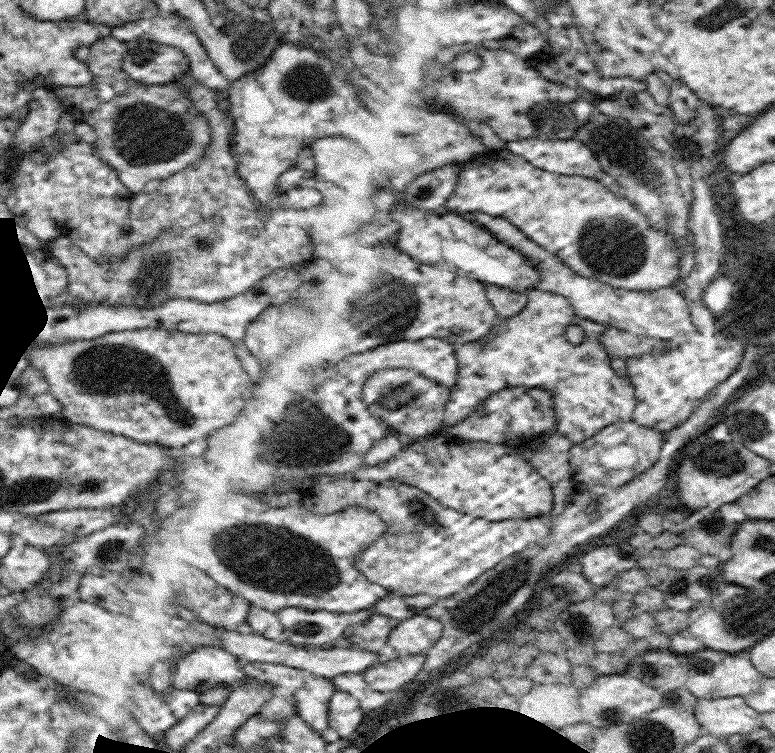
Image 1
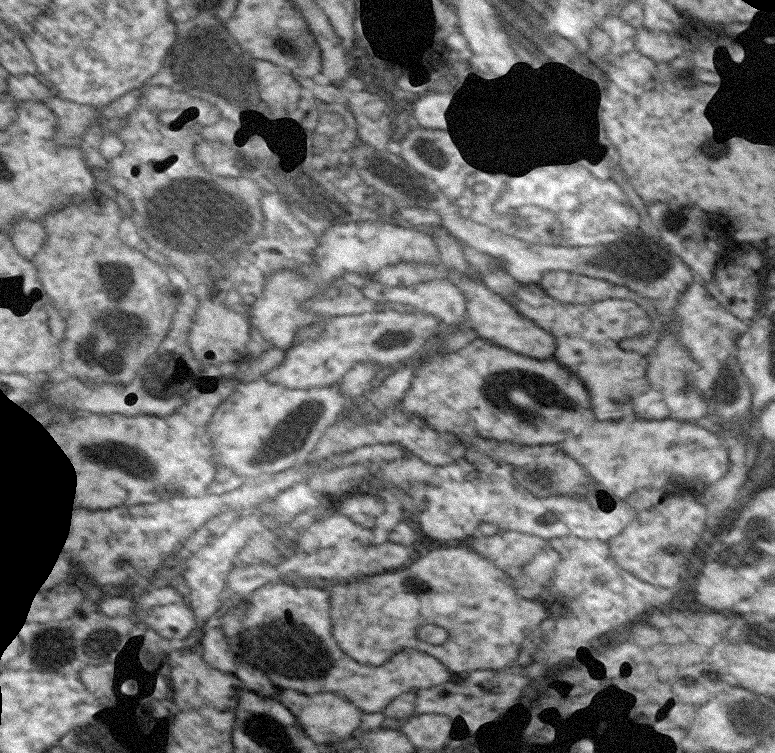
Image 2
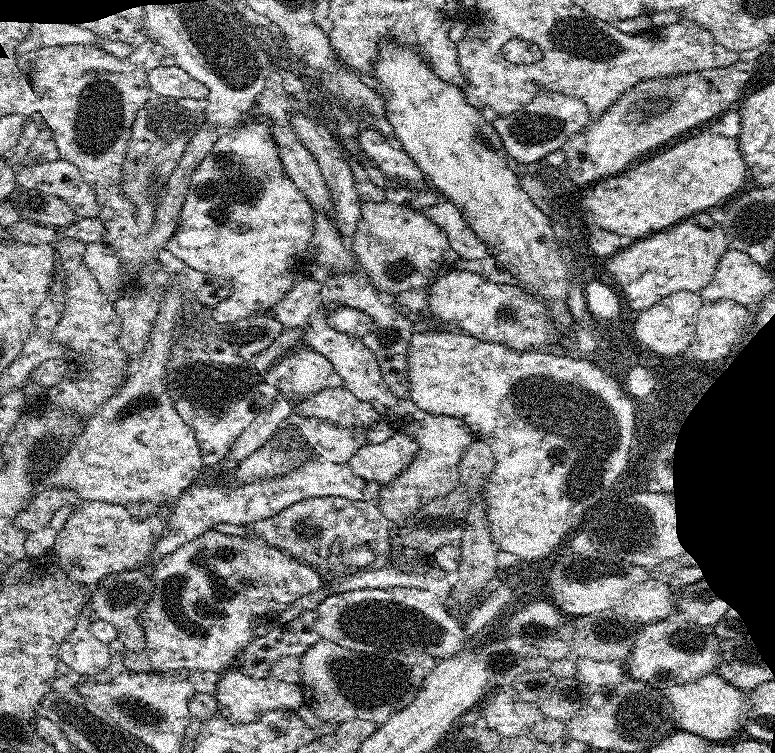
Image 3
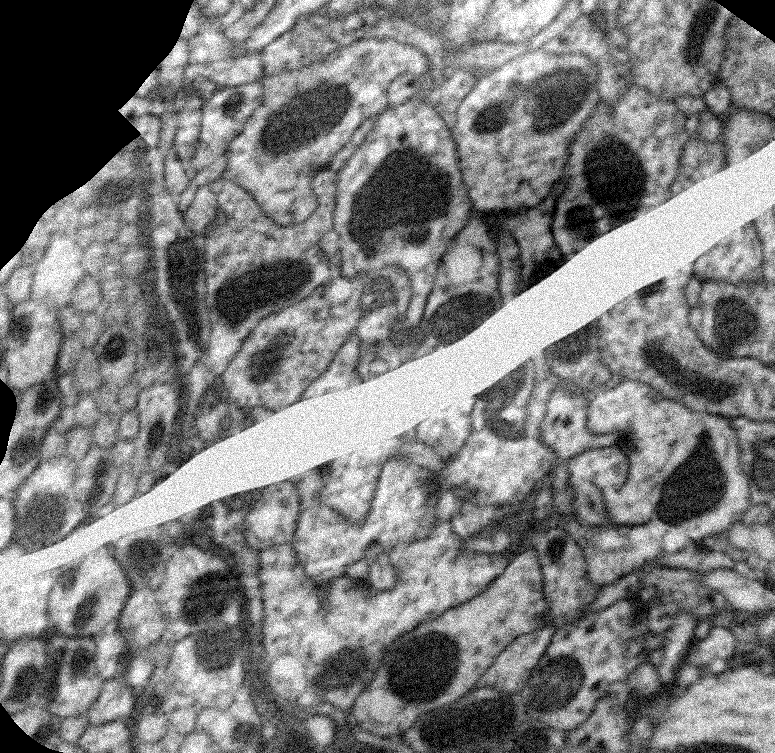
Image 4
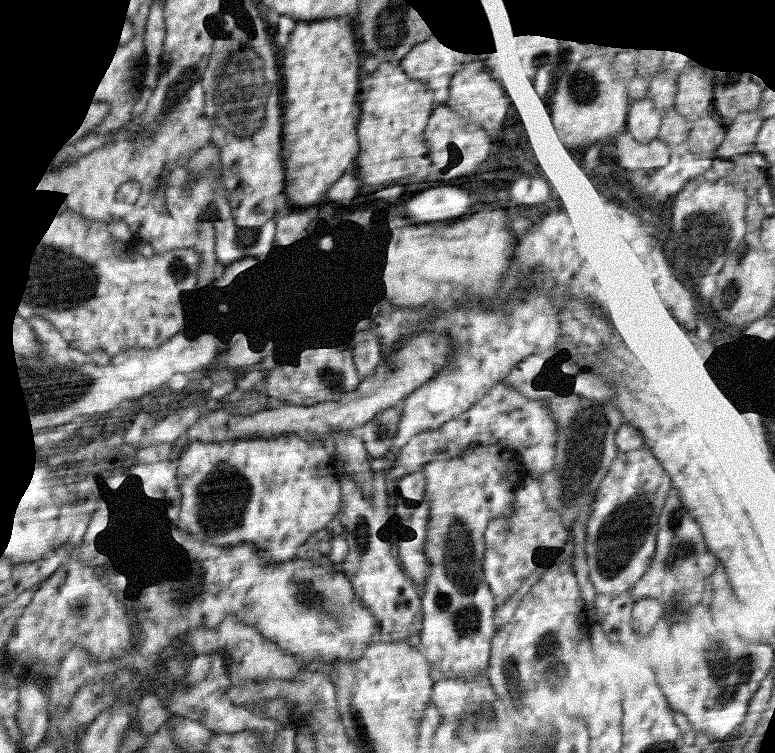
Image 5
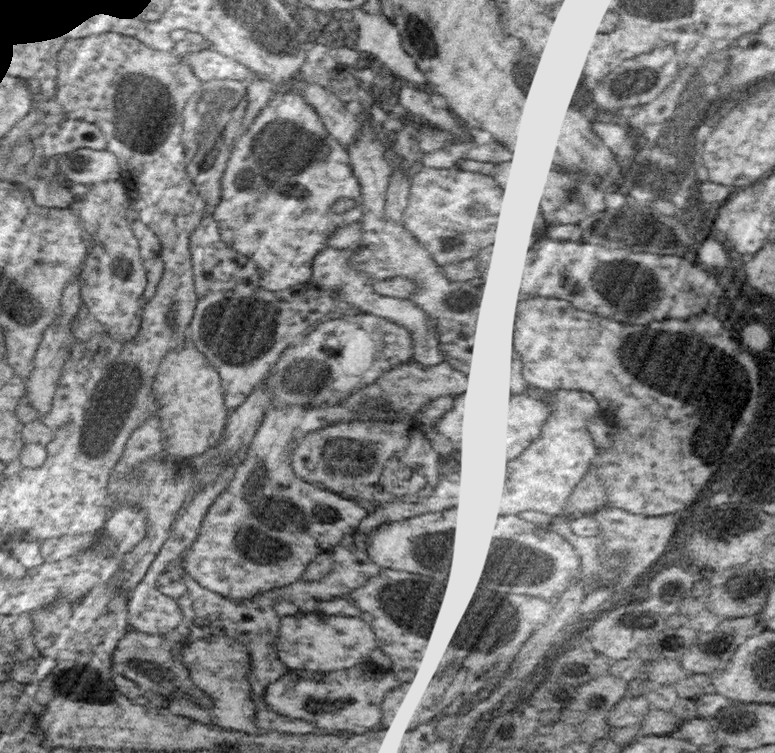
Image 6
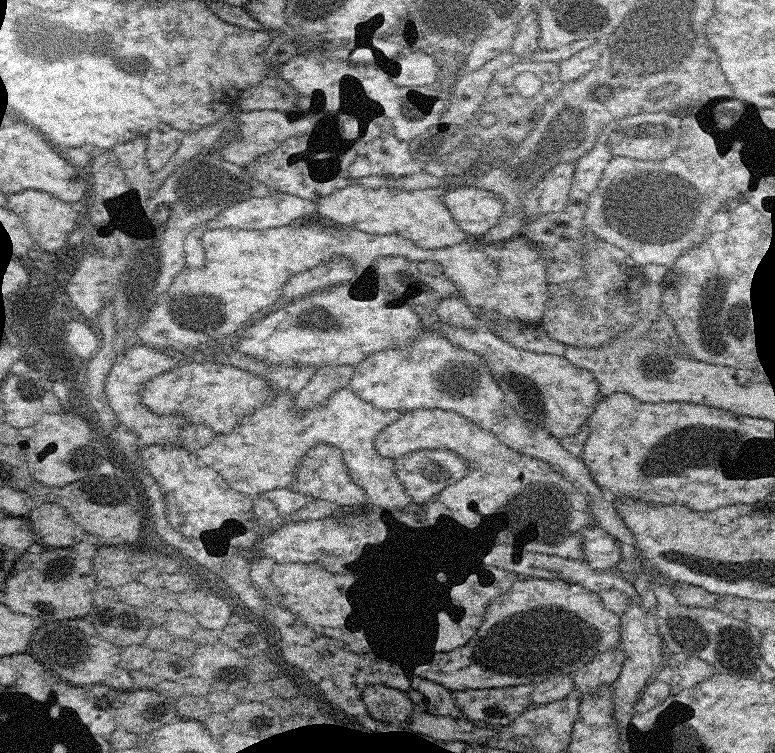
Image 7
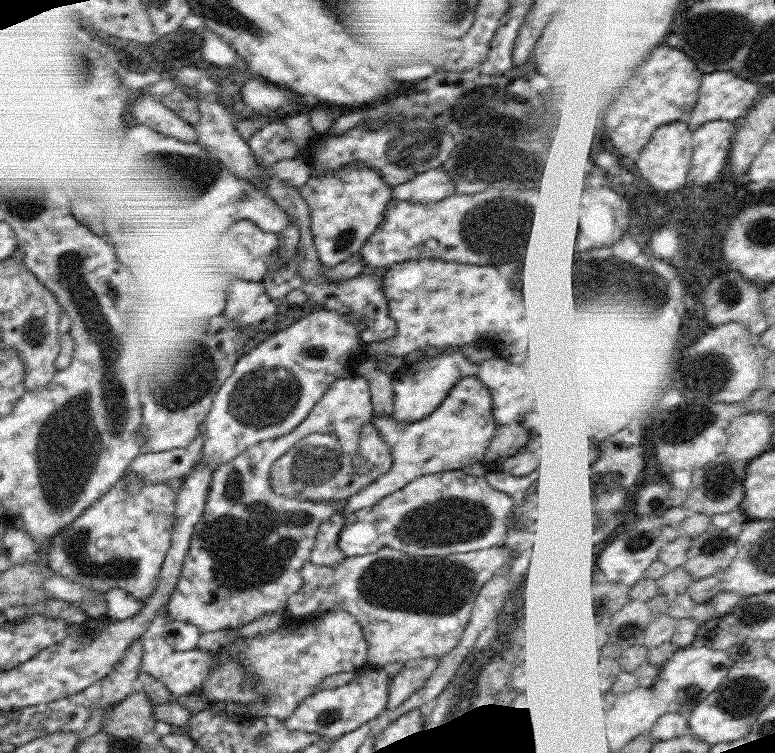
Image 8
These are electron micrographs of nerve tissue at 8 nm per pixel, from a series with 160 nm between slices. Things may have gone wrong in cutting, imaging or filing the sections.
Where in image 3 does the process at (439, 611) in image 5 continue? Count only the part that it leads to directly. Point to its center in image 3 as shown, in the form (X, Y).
(199, 509)

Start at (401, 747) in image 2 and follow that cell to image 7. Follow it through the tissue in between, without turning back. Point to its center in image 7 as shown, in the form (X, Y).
(440, 729)

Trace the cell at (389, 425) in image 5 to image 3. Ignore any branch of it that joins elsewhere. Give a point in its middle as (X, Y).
(354, 322)

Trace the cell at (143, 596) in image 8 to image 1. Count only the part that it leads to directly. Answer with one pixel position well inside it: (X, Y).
(166, 388)

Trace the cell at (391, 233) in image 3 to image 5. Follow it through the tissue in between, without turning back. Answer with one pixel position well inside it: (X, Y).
(321, 368)

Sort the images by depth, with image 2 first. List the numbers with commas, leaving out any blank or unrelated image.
2, 7, 1, 4, 8, 6, 3, 5

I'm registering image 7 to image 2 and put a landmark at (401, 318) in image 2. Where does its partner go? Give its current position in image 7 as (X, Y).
(432, 272)

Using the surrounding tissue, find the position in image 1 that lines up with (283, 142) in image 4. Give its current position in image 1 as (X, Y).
(309, 563)

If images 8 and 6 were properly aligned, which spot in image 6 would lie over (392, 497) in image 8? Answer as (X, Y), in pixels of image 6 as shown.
(428, 516)

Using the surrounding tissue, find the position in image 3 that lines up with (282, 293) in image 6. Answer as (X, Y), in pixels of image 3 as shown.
(234, 321)

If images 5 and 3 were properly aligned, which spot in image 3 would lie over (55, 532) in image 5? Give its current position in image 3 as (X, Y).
(154, 39)

